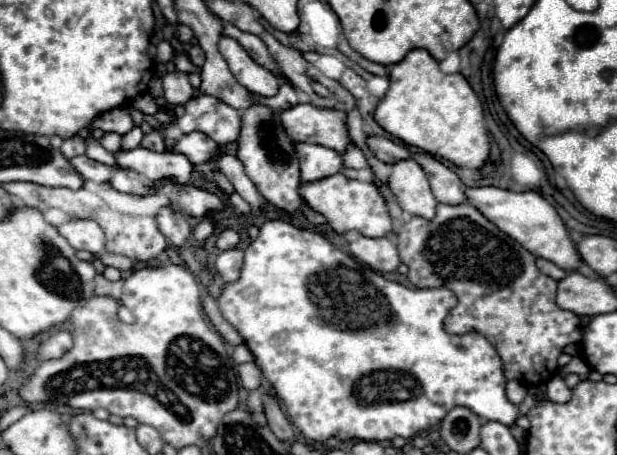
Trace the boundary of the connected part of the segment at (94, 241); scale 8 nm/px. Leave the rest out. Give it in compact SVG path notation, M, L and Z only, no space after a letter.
M76 219L72 223L60 225L58 233L72 245L84 251L90 251L94 255L98 255L104 245L106 245L106 237L102 227L96 221L90 219Z

